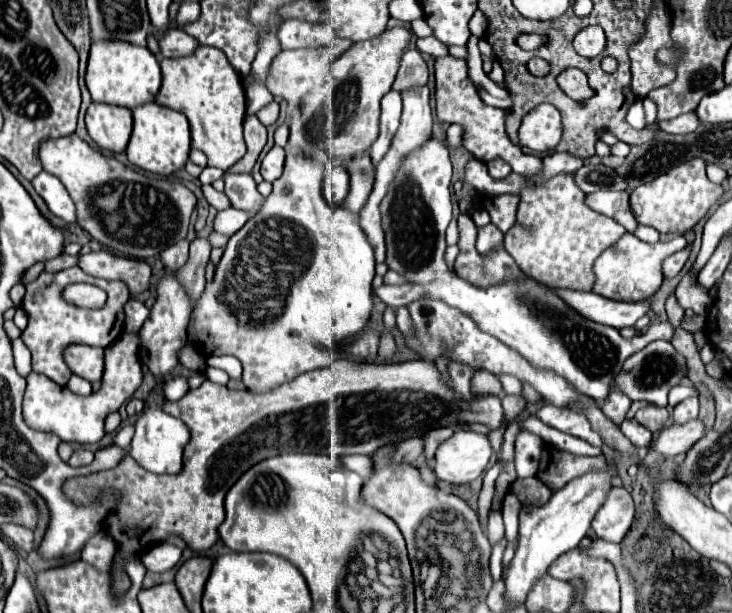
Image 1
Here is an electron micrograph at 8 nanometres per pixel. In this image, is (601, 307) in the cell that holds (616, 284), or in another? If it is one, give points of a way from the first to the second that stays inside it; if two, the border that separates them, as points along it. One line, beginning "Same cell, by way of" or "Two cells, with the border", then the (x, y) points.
Two cells, with the border (593, 291), (596, 292), (596, 294), (605, 296), (606, 298), (611, 298), (612, 300), (619, 300), (624, 302), (642, 301), (646, 298), (653, 297)

